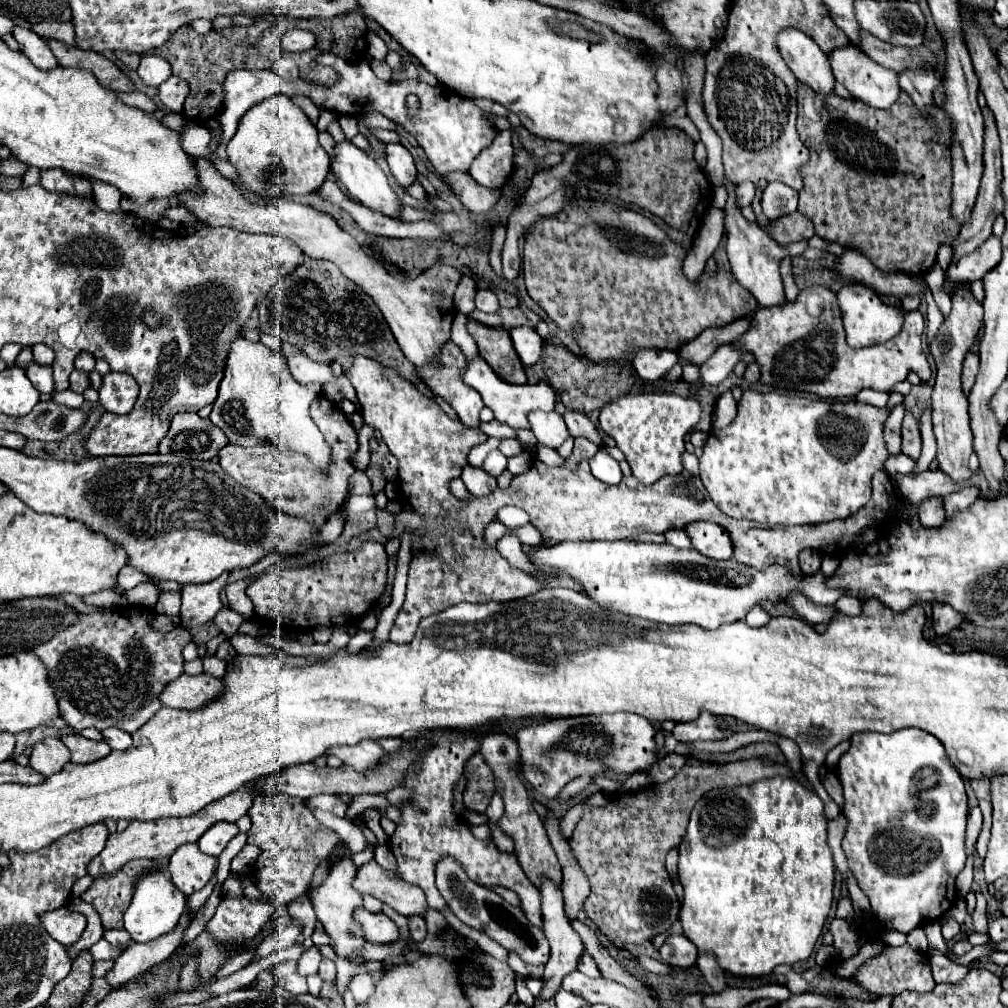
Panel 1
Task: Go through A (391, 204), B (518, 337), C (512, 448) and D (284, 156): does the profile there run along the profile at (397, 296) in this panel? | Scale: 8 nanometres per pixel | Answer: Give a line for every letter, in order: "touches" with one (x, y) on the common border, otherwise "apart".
A: apart
B: apart
C: apart
D: touches (286, 195)

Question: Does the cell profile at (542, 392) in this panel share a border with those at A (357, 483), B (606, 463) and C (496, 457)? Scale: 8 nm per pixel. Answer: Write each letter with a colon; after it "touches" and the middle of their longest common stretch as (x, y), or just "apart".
A: apart
B: apart
C: apart

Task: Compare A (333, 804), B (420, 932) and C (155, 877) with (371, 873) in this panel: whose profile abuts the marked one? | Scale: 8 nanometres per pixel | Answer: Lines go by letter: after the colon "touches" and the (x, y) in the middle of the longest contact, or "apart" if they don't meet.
A: apart
B: touches (414, 913)
C: apart

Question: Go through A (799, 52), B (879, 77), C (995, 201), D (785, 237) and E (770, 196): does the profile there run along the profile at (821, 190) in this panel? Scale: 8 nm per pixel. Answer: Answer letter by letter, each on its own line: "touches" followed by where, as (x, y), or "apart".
A: touches (813, 90)
B: touches (875, 107)
C: touches (958, 235)
D: touches (808, 219)
E: touches (797, 200)

